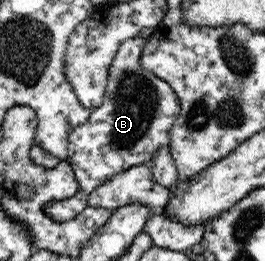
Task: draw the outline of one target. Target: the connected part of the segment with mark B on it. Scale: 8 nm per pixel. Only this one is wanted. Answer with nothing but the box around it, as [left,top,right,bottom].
[47,35,181,221]

